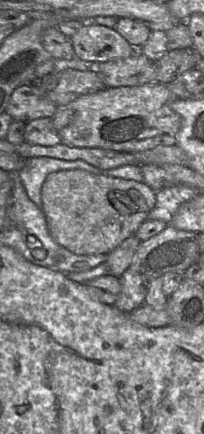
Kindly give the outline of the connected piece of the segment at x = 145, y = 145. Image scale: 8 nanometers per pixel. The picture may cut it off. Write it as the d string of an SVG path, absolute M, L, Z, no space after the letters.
M159 82L105 88L82 95L68 105L57 106L52 123L64 144L78 148L136 153L157 146L172 146L176 145L176 135L181 127L180 116L171 109L175 99L179 98L169 86Z

